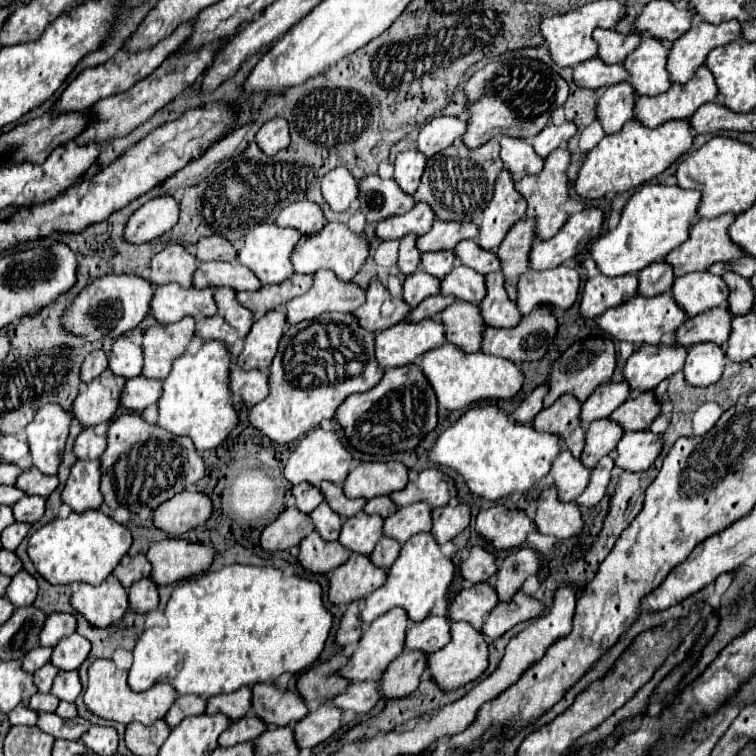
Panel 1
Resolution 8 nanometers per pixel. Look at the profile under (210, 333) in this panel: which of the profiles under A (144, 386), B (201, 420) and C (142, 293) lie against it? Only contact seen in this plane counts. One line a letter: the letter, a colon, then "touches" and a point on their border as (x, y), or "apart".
A: apart
B: touches (218, 339)
C: apart

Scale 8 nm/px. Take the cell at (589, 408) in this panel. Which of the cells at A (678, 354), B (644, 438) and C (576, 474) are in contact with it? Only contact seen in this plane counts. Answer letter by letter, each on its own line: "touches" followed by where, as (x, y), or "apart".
A: touches (628, 384)
B: apart
C: apart

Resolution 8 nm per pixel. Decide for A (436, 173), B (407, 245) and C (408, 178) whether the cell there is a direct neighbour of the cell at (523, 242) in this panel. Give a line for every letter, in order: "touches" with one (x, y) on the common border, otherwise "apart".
A: apart
B: apart
C: apart

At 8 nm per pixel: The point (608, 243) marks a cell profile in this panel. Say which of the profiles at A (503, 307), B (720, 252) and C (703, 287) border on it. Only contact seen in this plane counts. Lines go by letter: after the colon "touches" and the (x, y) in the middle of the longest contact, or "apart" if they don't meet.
A: apart
B: touches (684, 241)
C: apart

